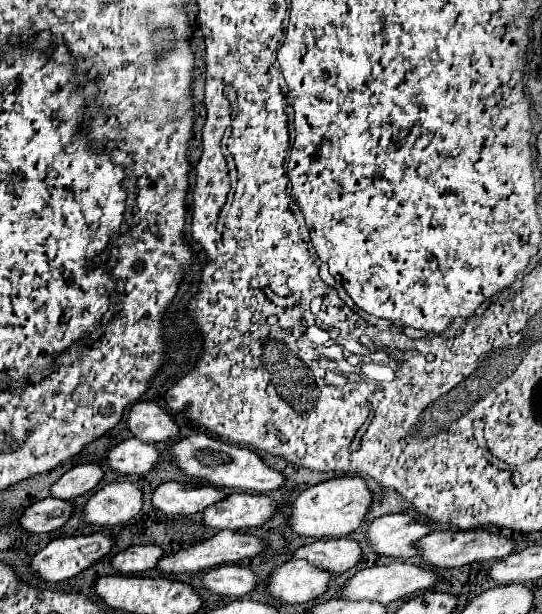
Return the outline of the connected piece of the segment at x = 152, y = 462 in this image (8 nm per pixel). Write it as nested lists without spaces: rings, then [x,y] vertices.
[[[136,437],[126,439],[114,447],[110,447],[106,465],[120,473],[148,473],[160,463],[160,451],[154,443],[144,443]]]

